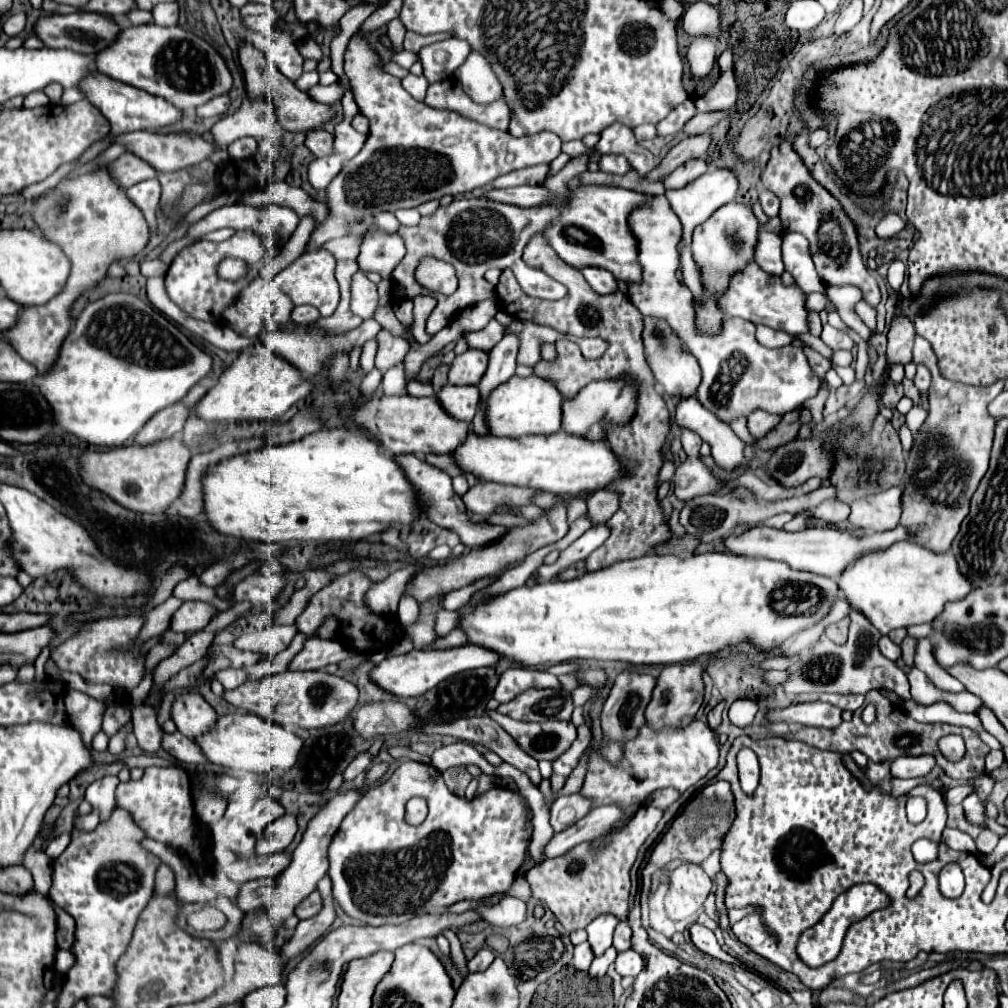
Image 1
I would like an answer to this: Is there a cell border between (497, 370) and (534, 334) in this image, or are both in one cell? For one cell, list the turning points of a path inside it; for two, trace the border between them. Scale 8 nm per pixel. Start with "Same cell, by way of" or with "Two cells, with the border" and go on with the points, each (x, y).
Two cells, with the border (505, 334), (514, 334), (518, 338), (519, 349), (517, 354), (517, 366)

